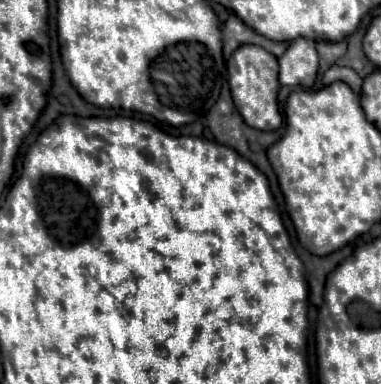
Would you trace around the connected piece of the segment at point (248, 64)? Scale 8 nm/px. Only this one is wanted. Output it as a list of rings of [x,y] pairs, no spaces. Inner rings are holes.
[[[242,45],[228,61],[228,83],[236,109],[240,111],[248,127],[260,131],[276,131],[282,125],[282,115],[278,107],[278,61],[272,53],[256,45]]]

